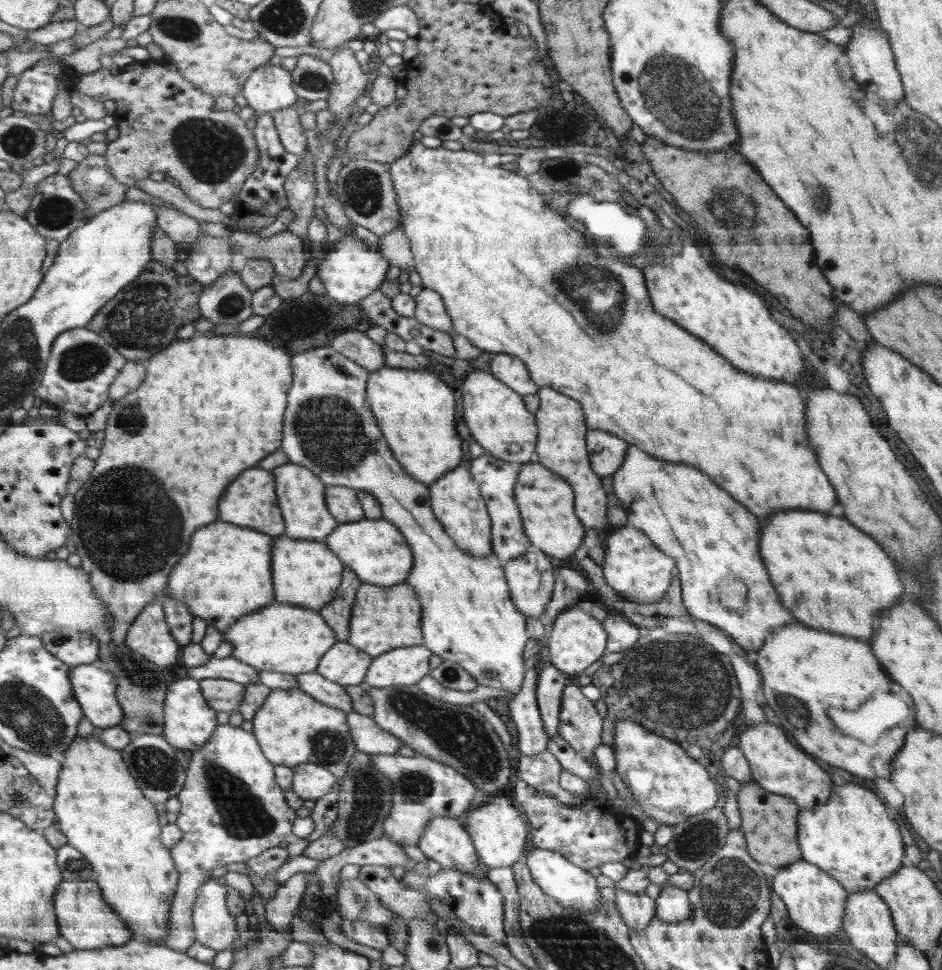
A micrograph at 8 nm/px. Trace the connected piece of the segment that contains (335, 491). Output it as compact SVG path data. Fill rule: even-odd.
M327 486L325 502L338 524L356 522L365 518L365 510L354 488Z

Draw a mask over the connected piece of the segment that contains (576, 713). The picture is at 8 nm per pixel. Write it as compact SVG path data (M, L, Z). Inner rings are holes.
M575 684L564 687L560 702L560 714L558 720L558 734L579 753L584 759L591 759L595 756L594 750L603 743L602 740L602 716L596 712L594 704L580 692Z

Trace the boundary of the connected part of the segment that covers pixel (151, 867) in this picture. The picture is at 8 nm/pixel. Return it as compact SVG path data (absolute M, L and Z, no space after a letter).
M100 735L92 738L78 736L64 758L63 772L56 792L58 826L68 836L69 842L90 858L95 870L95 882L101 887L114 912L122 920L126 920L137 938L166 946L166 940L172 932L170 918L181 886L181 871L174 860L173 848L162 841L163 827L158 814L161 807L154 805L144 795L129 764L125 762L122 751L102 743Z

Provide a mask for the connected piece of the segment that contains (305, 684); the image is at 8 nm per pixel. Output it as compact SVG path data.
M317 670L297 674L296 680L301 691L306 691L306 694L312 695L318 701L338 707L346 711L346 714L353 711L353 703L350 702L350 696L346 694L345 687L332 682L325 675L318 674Z

